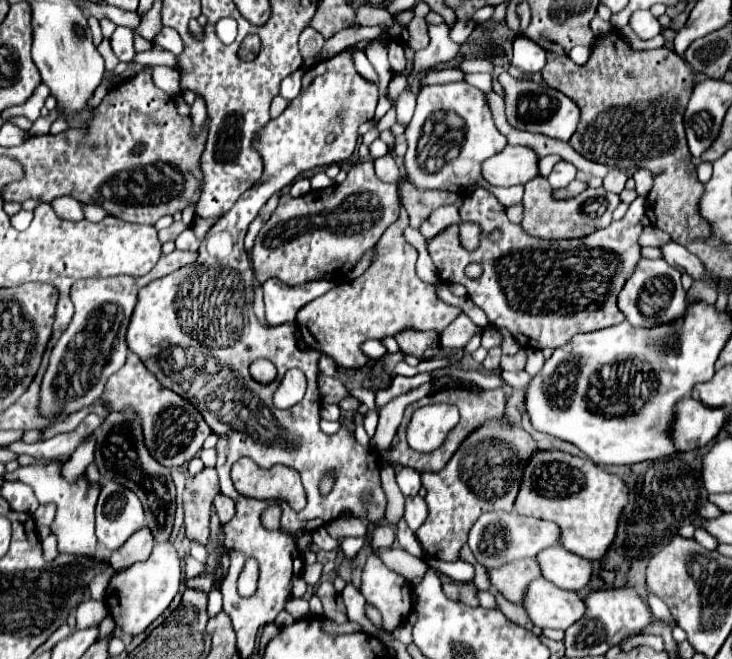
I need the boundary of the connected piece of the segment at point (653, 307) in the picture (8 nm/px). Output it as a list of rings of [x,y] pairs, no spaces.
[[[643,258],[619,292],[619,310],[635,328],[655,328],[659,324],[675,322],[675,318],[681,318],[687,312],[685,290],[681,288],[681,274],[665,260]]]

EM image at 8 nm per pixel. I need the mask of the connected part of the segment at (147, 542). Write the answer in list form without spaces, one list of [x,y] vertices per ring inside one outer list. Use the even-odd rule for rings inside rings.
[[[143,526],[143,530],[137,530],[119,550],[115,550],[109,558],[111,566],[115,572],[131,566],[133,562],[139,560],[147,560],[151,554],[151,548],[155,544],[155,538],[151,534],[151,530],[147,530],[147,526]]]

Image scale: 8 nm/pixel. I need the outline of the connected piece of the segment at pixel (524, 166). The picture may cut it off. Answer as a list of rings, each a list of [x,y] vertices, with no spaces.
[[[505,146],[503,152],[483,162],[483,176],[495,186],[527,184],[539,176],[539,156],[529,146]]]

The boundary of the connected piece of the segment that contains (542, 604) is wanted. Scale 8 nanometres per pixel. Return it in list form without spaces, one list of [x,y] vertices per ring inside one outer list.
[[[545,578],[531,582],[525,606],[535,626],[557,630],[567,630],[587,612],[587,606],[577,592],[557,588]]]

